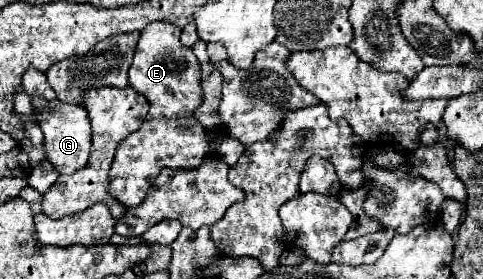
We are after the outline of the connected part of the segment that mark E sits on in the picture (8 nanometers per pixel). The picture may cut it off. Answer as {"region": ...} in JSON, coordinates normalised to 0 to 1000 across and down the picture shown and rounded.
{"region":[[[350,79],[308,86],[288,136],[280,208],[267,244],[267,308],[296,337],[313,387],[284,473],[263,487],[234,566],[226,616],[226,695],[259,746],[288,738],[337,602],[400,609],[437,552],[424,459],[404,430],[404,394],[420,366],[416,237],[395,172],[371,151],[375,100]]]}

